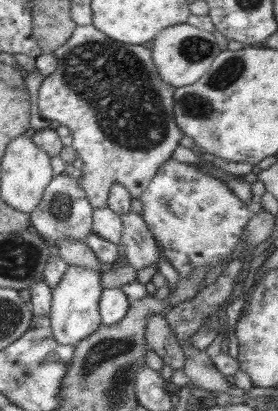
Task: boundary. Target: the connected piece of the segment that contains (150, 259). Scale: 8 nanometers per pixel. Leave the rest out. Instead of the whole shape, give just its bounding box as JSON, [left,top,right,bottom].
[119,212,159,269]

